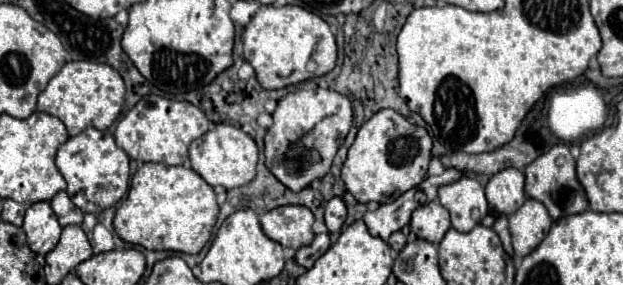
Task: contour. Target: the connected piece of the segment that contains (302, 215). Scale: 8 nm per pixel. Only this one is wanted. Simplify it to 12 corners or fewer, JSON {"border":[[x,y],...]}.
{"border":[[280,206],[260,218],[268,238],[294,250],[312,242],[306,206]]}

